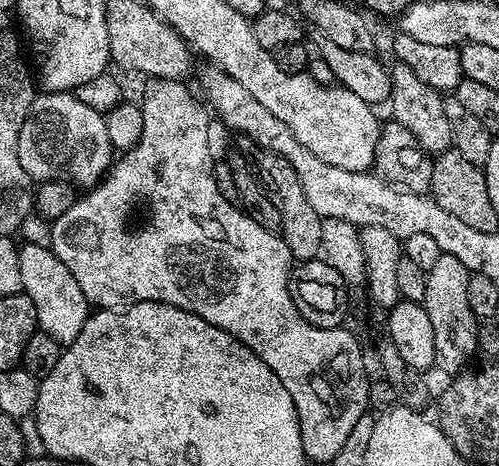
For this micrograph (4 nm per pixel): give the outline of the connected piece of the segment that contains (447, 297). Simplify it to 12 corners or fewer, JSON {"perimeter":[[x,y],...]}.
{"perimeter":[[441,254],[427,271],[424,308],[439,370],[477,354],[468,267]]}

